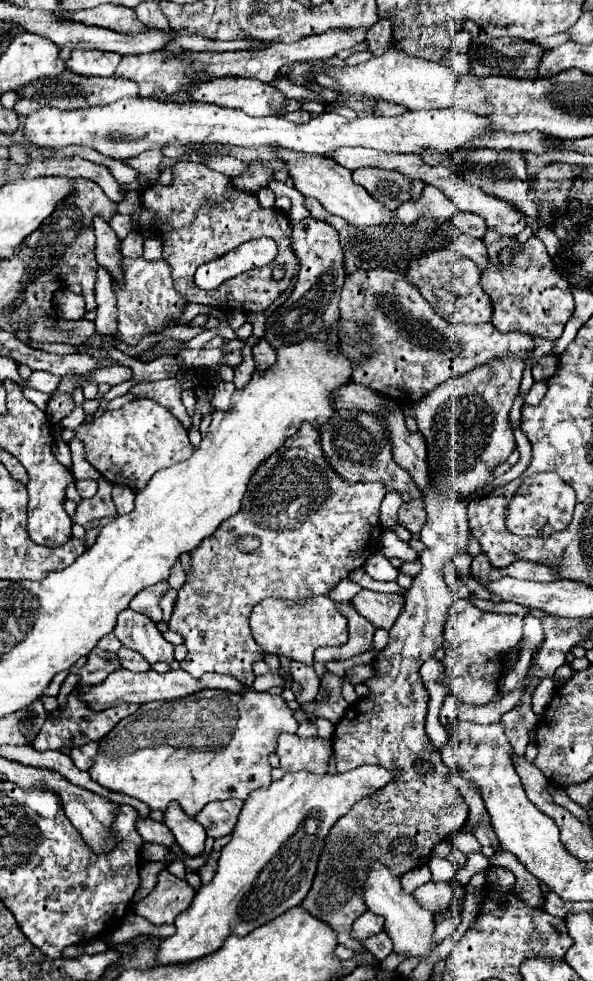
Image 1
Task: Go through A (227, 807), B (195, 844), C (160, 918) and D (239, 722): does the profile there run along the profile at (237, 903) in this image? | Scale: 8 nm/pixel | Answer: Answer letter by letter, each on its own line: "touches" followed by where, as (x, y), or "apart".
A: touches (238, 817)
B: apart
C: touches (186, 908)
D: touches (258, 787)

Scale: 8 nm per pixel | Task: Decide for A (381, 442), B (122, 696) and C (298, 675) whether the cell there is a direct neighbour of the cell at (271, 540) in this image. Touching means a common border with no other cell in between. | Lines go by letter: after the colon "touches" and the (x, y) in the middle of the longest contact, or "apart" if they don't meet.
A: touches (338, 473)
B: touches (214, 671)
C: apart

